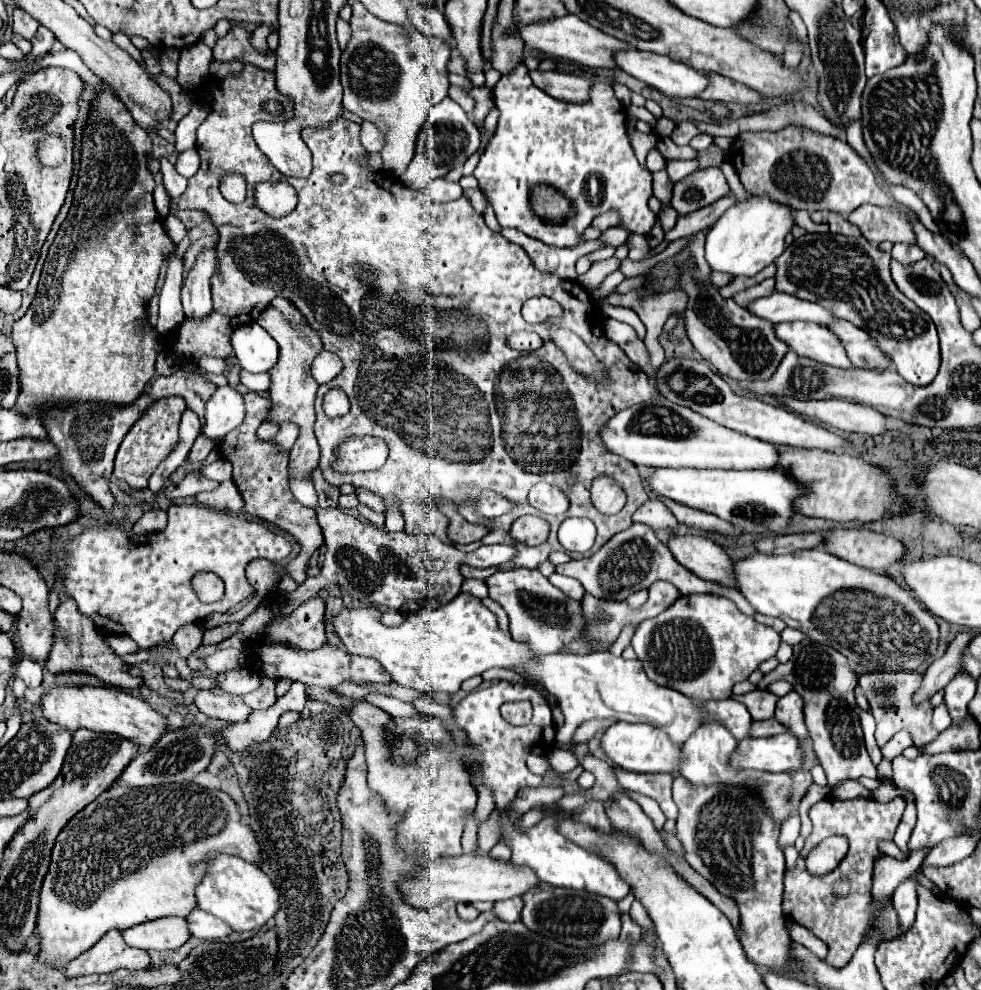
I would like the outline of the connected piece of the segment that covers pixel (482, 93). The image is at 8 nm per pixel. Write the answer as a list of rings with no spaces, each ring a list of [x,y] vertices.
[[[474,87],[472,93],[474,93],[472,97],[474,97],[474,101],[476,101],[474,117],[476,117],[478,121],[484,121],[484,117],[488,115],[488,111],[494,107],[494,95],[492,95],[492,91],[486,89],[486,87]]]

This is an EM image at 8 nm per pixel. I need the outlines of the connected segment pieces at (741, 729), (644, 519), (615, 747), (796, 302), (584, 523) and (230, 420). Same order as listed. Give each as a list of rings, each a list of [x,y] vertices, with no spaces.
[[[726,699],[726,701],[708,701],[712,703],[712,715],[726,725],[726,729],[738,739],[742,741],[744,737],[748,737],[748,729],[752,723],[750,713],[746,711],[746,705],[742,705],[740,701],[734,699]]]
[[[650,499],[646,501],[636,513],[634,513],[634,521],[644,523],[648,527],[654,529],[654,533],[664,541],[670,535],[676,533],[678,521],[674,519],[674,513],[658,499]]]
[[[618,721],[606,729],[602,735],[602,751],[612,761],[612,765],[634,773],[676,773],[676,761],[680,757],[680,747],[676,747],[668,735],[650,725],[632,725]]]
[[[772,291],[766,297],[758,297],[748,307],[756,317],[766,319],[770,323],[782,323],[782,321],[812,321],[820,325],[828,325],[832,319],[836,319],[828,309],[824,309],[818,303],[802,301],[794,295]]]
[[[568,517],[558,529],[560,545],[566,551],[588,551],[596,539],[596,527],[588,517]]]
[[[218,387],[206,405],[206,425],[202,433],[220,447],[226,433],[238,429],[244,423],[246,407],[244,397],[234,387]]]

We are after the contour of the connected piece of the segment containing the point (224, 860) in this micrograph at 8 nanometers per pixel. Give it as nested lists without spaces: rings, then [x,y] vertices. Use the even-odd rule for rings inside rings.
[[[216,855],[208,863],[202,883],[196,887],[198,909],[222,919],[236,933],[260,929],[278,911],[278,889],[270,877],[254,863],[248,863],[232,855]]]

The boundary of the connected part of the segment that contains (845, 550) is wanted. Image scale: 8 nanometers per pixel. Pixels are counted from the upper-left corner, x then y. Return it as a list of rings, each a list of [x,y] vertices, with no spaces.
[[[830,529],[824,537],[824,549],[844,561],[878,573],[884,573],[904,555],[898,539],[870,529]]]

